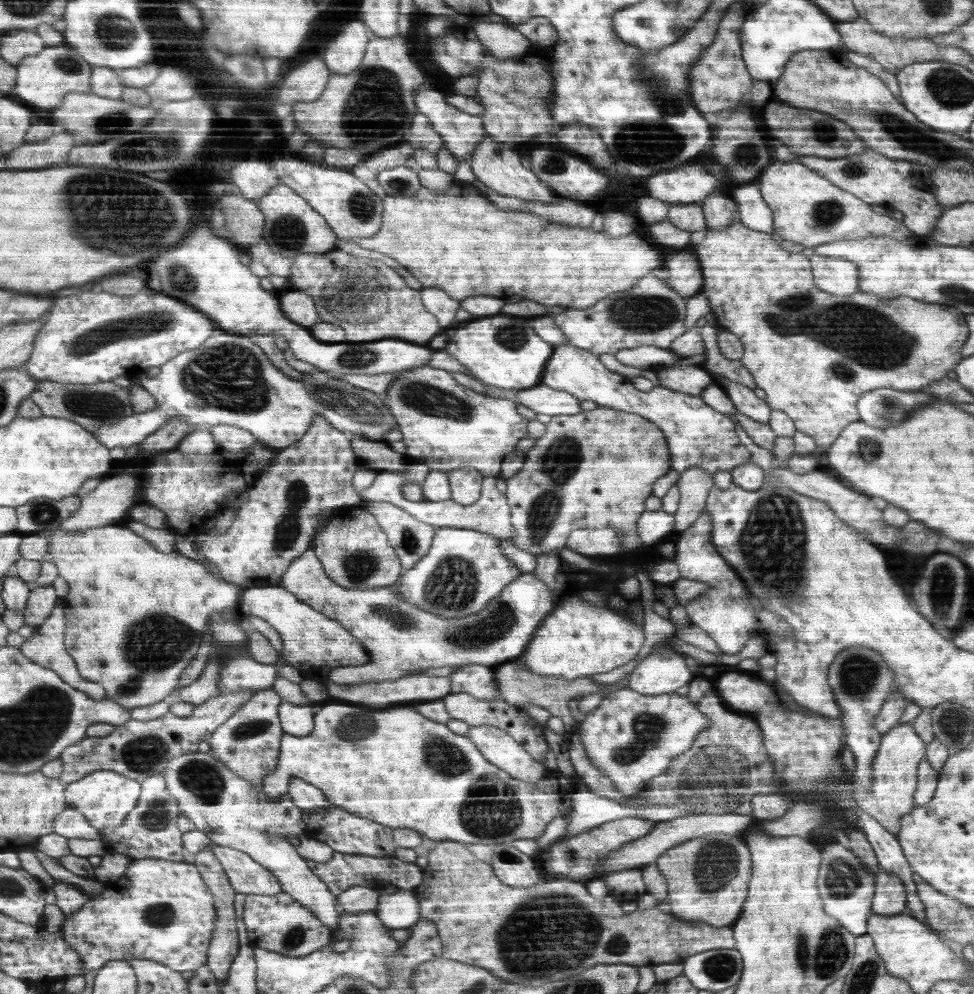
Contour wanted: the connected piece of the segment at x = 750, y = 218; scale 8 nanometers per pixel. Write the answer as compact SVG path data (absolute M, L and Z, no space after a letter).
M758 184L733 187L731 198L740 209L739 222L746 228L756 229L758 232L773 232L772 210L764 202Z

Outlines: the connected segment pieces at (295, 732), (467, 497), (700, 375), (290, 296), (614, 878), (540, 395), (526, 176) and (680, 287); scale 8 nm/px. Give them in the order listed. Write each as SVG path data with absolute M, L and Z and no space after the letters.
M283 702L279 707L279 718L286 735L306 737L311 735L315 726L316 706Z
M464 466L464 468L448 471L448 476L450 476L452 500L470 506L480 498L483 476L478 470Z
M696 365L661 367L657 369L656 376L660 381L658 386L668 388L671 392L682 392L691 396L701 396L704 388L714 382L703 366Z
M286 290L282 293L280 301L289 320L301 327L312 328L322 322L312 298L303 291Z
M624 870L600 878L608 888L608 895L614 896L619 902L631 906L648 893L644 873L638 870Z
M540 384L534 388L522 389L513 397L513 402L521 404L536 414L575 415L582 411L580 401L564 390L556 390Z
M485 135L484 139L478 146L476 151L472 152L470 168L477 178L477 184L486 184L490 190L494 190L500 196L510 196L510 198L520 198L520 200L528 200L528 202L542 202L542 204L552 204L554 196L550 192L544 182L540 182L536 178L536 174L532 174L530 166L522 166L520 164L520 156L510 152L510 150L502 150L500 141L492 140L490 136Z
M681 250L665 261L663 282L678 296L689 299L702 291L702 266L693 250Z

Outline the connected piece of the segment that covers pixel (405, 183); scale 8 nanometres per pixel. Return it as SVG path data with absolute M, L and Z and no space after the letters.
M404 165L386 168L377 173L383 195L410 198L422 187L418 171Z

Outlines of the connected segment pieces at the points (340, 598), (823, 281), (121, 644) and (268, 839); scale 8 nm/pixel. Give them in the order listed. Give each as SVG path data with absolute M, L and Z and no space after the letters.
M320 527L312 539L312 547L307 552L295 559L288 571L280 580L280 587L294 593L300 601L308 603L308 606L316 611L324 613L332 620L338 621L344 629L352 632L354 637L360 639L362 645L369 654L369 662L360 666L338 666L329 673L329 678L336 684L364 684L364 682L380 682L380 680L396 680L414 674L423 674L428 668L442 668L442 666L460 666L465 664L482 664L490 666L506 660L519 660L520 654L524 654L526 646L530 646L530 638L537 631L540 622L546 618L546 614L552 610L552 592L548 590L546 584L542 584L533 572L522 573L516 580L512 580L506 587L495 596L482 611L464 618L440 618L432 612L420 610L412 604L408 604L400 594L398 589L394 592L391 586L375 589L350 589L344 588L333 581L323 568L323 563L314 552L314 538L320 534Z
M816 253L810 262L815 286L821 292L833 296L850 296L858 292L858 270L852 262Z
M127 524L106 525L100 528L80 529L78 531L66 531L66 529L58 529L50 533L51 544L49 560L55 562L59 566L61 576L69 583L70 591L66 597L66 646L74 660L78 663L82 675L86 679L92 679L98 683L102 683L108 690L108 697L118 701L127 709L132 710L139 706L146 706L172 699L175 692L180 686L180 679L184 676L184 671L191 666L192 662L200 654L200 648L206 636L208 624L210 624L212 614L214 612L222 612L226 608L238 606L242 592L245 590L238 584L232 584L224 578L218 578L210 573L206 565L201 564L195 559L183 556L181 553L168 553L162 551L154 544L149 542L147 538L141 536L140 533L134 532Z
M212 751L180 756L172 760L164 774L168 790L180 802L183 815L194 820L197 828L208 833L216 844L240 849L259 861L282 885L284 892L295 897L304 908L311 909L335 935L340 919L340 912L336 910L338 897L312 872L307 861L296 852L296 846L287 839L287 836L299 836L307 830L304 811L289 798L288 791L284 791L286 796L280 801L270 801L264 790L254 788L218 763Z

